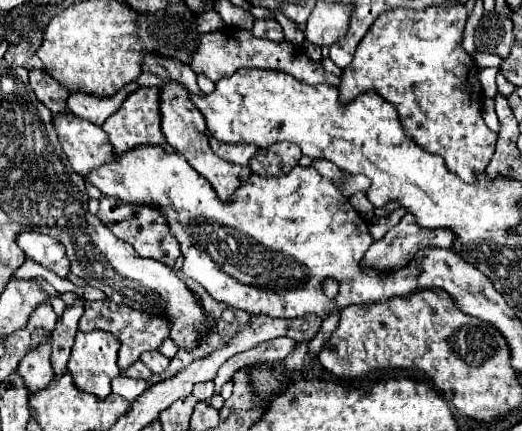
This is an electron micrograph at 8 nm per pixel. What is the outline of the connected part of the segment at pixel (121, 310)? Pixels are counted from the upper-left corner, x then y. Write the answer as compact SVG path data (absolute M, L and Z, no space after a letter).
M97 300L97 302L85 302L85 314L79 320L79 330L91 332L91 330L105 330L111 332L115 338L119 338L119 368L129 368L133 362L139 360L139 356L147 350L157 350L169 336L171 336L171 322L163 316L153 316L147 312L139 312L133 308L127 308L125 304L115 304L113 300Z

